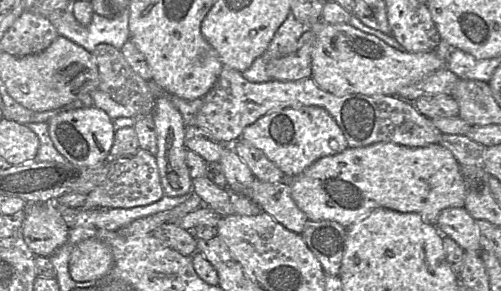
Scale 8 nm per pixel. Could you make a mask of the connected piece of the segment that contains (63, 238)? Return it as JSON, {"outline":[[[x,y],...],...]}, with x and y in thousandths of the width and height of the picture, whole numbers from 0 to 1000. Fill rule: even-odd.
{"outline":[[[106,694],[58,701],[50,732],[46,814],[70,876],[98,883],[132,835],[140,784]]]}

